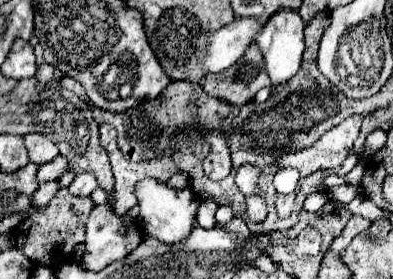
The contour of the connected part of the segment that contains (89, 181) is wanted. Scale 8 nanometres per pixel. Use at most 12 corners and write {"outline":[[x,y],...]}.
{"outline":[[90,173],[76,175],[68,191],[76,197],[88,197],[96,189]]}

